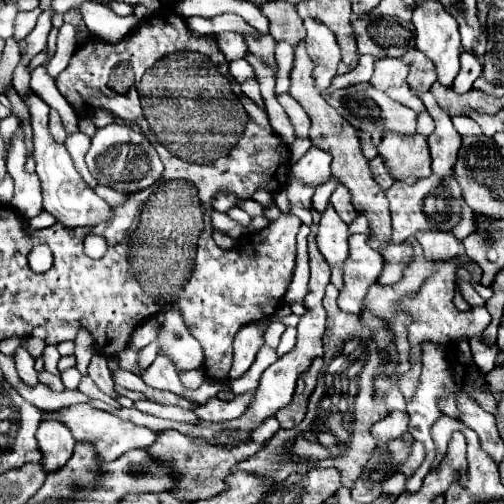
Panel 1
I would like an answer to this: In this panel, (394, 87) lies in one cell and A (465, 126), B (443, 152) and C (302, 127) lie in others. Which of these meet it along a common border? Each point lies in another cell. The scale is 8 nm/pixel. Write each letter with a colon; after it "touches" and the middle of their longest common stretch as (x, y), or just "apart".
A: apart
B: touches (418, 98)
C: apart

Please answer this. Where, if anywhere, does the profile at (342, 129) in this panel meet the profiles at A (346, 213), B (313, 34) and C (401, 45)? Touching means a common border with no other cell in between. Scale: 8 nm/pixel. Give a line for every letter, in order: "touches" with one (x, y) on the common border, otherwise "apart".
A: touches (351, 197)
B: touches (313, 65)
C: apart

